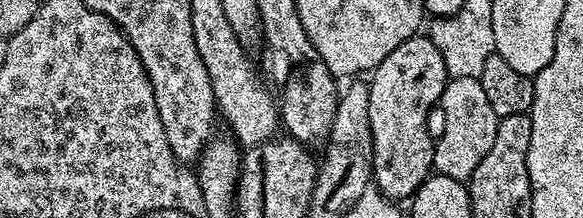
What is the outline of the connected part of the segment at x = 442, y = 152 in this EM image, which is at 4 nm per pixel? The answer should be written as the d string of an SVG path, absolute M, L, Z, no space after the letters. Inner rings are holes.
M449 79L440 105L444 110L445 125L444 134L434 144L433 173L466 182L496 141L498 117L496 112L492 112L492 104L488 104L488 96L484 96L484 88L477 79Z

